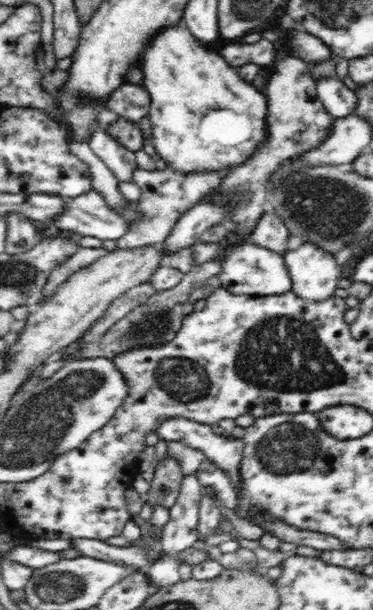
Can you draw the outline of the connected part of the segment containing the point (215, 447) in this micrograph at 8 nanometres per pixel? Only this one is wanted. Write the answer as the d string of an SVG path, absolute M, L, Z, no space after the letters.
M169 417L161 421L157 435L166 441L183 442L205 454L206 460L220 467L239 491L239 467L243 459L243 440L217 433L212 426L184 417Z

